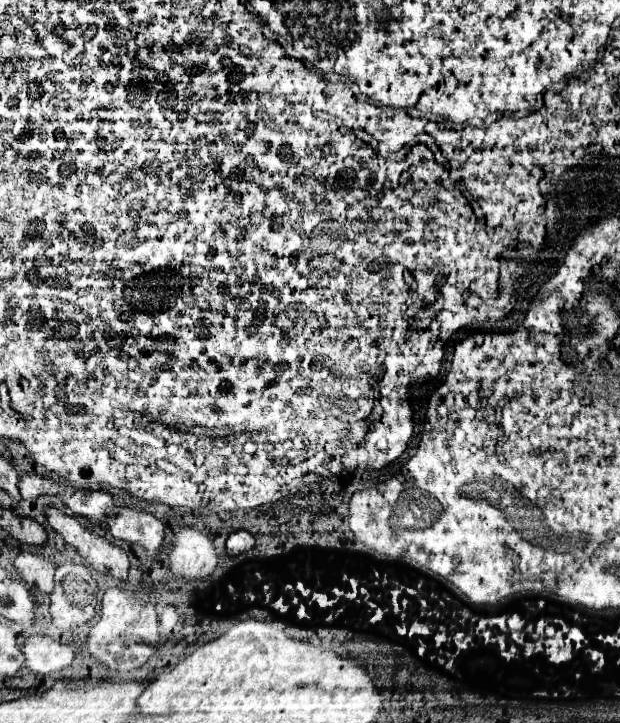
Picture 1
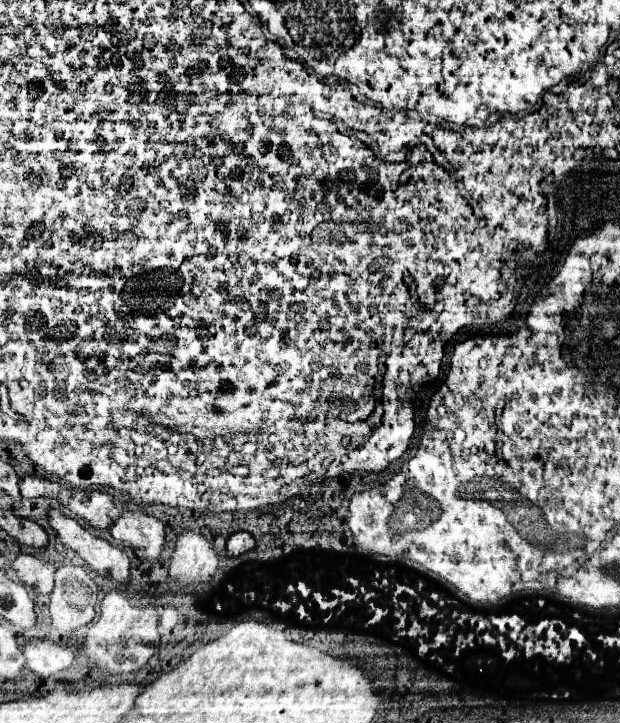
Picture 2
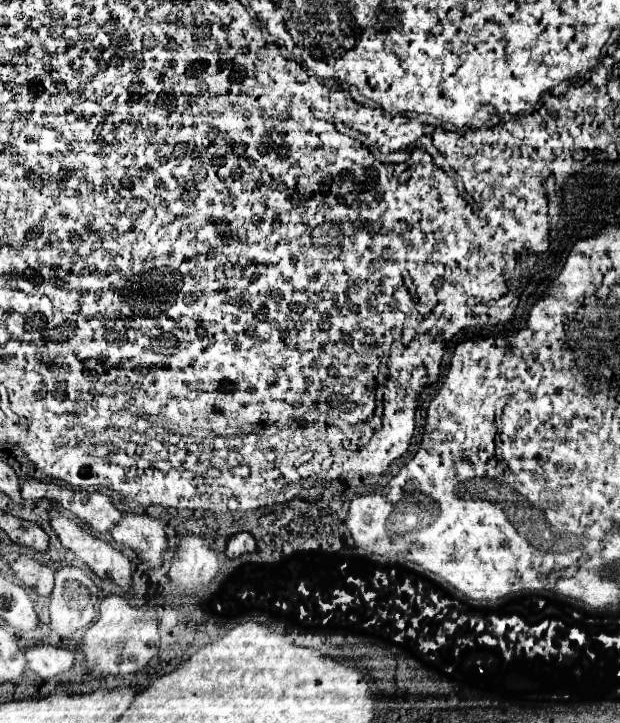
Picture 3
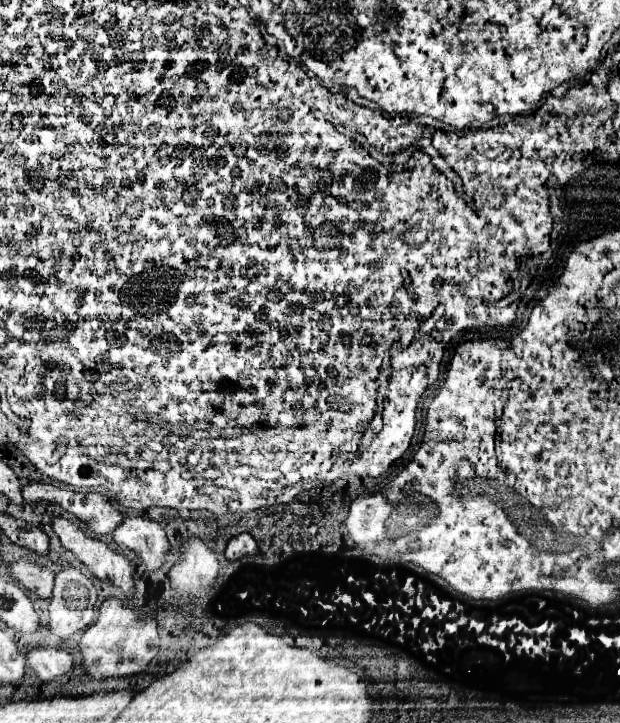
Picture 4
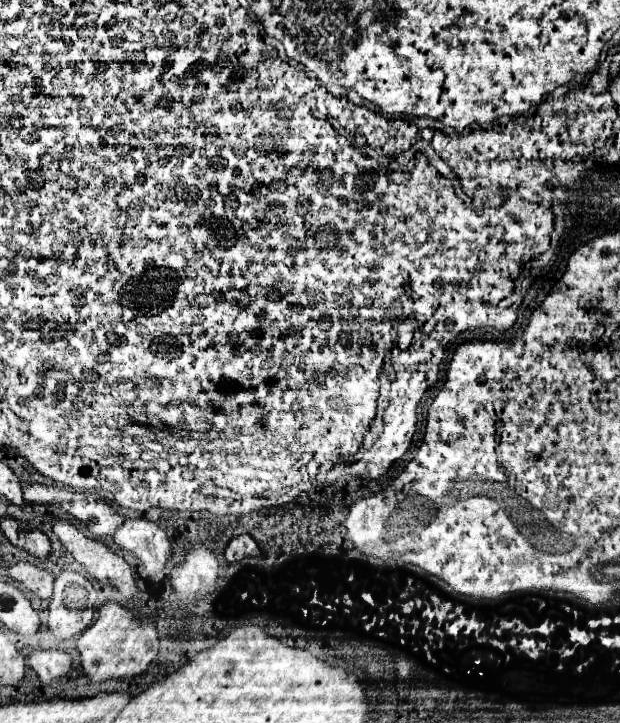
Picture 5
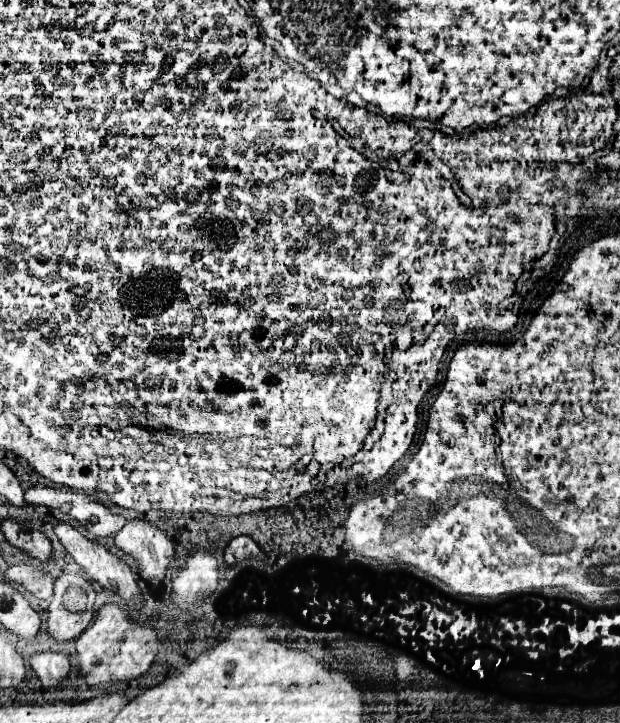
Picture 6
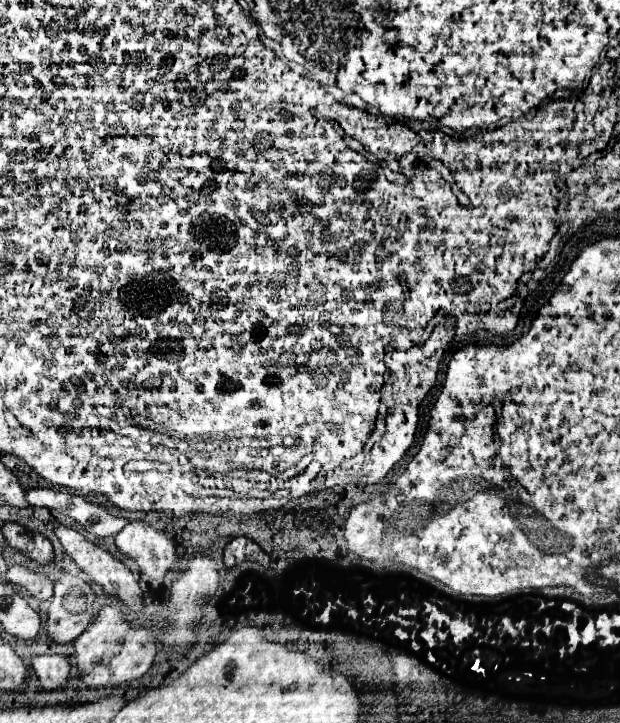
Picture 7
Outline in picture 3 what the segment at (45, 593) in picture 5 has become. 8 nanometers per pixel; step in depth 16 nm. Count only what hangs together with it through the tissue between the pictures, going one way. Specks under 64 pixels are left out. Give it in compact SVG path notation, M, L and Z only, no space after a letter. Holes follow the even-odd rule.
M28 556L18 558L12 566L14 576L30 590L34 590L40 596L50 596L54 588L54 570L42 562L36 562Z

